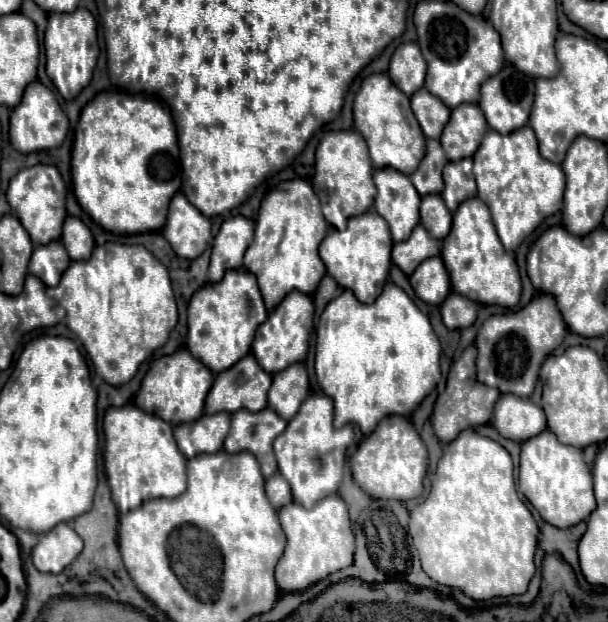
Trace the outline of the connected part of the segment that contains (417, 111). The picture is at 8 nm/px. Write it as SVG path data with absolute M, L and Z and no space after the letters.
M426 88L412 94L410 104L412 104L414 116L418 118L418 124L422 126L422 132L428 138L440 138L442 128L450 118L450 108L446 108L444 102L434 94L430 94Z

